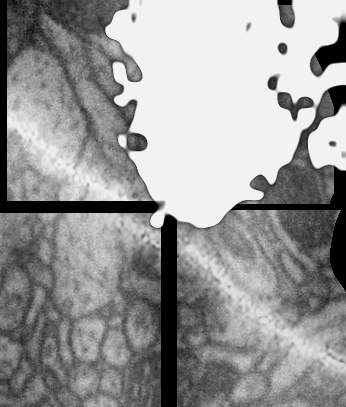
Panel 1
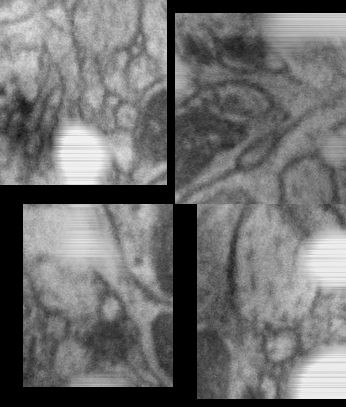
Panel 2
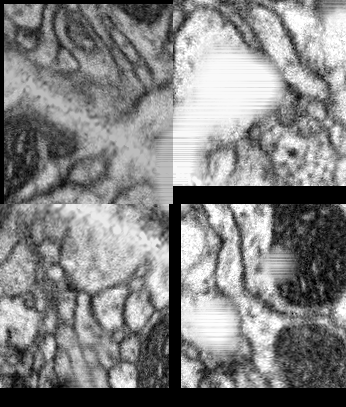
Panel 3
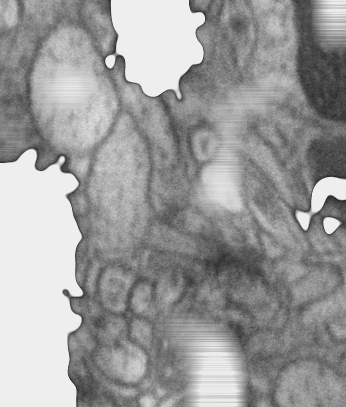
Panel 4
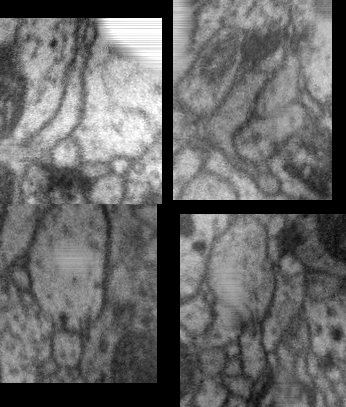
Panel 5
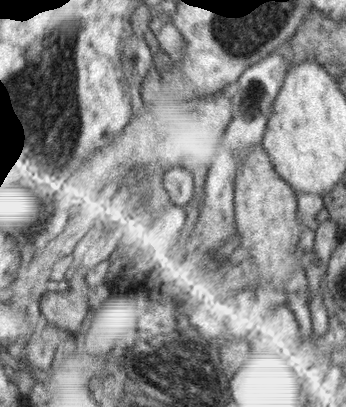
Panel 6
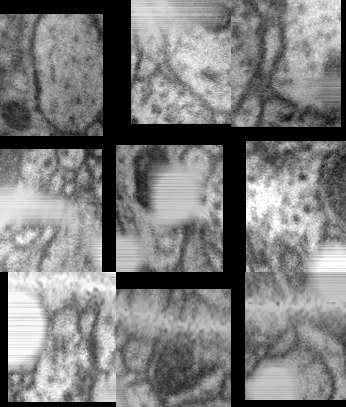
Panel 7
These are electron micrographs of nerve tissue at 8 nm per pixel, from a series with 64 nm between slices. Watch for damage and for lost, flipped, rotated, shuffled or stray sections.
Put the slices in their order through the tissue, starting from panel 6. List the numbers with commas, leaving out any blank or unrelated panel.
6, 4, 1, 3, 2, 5, 7

